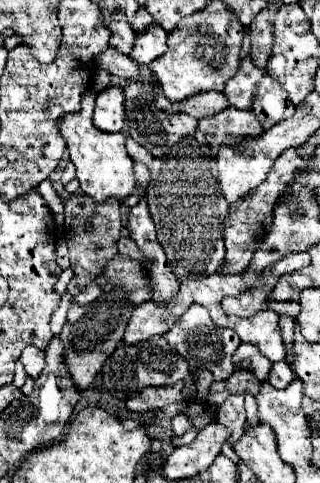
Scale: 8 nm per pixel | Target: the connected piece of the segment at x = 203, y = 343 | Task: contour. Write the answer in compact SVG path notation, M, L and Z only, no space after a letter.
M195 305L195 309L201 311L201 313L195 313L193 307L191 307L187 313L183 313L183 315L175 321L175 325L173 325L169 331L163 333L163 337L167 339L167 343L169 343L175 351L179 351L179 355L183 355L183 359L187 359L189 369L191 369L191 381L193 381L193 383L197 383L195 371L199 371L199 369L207 369L207 371L213 375L215 381L225 381L225 379L231 375L231 371L233 371L231 355L233 355L233 351L237 349L237 345L241 343L241 339L239 339L239 337L235 335L235 331L231 331L231 329L215 327L215 323L211 321L209 311L207 311L205 307Z

